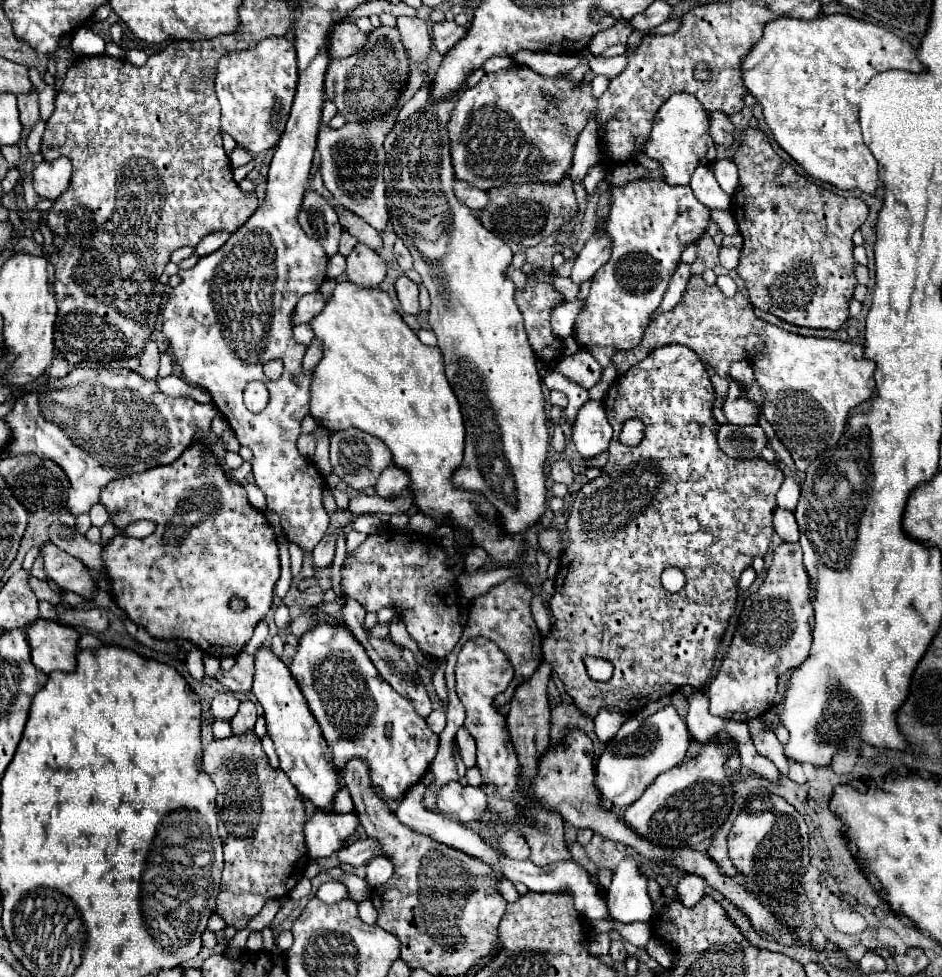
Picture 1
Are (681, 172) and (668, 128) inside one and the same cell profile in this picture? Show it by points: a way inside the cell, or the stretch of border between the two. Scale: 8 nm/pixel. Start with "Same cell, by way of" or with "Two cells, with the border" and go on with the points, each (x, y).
Same cell, by way of (675, 150)

